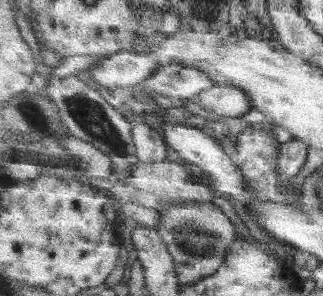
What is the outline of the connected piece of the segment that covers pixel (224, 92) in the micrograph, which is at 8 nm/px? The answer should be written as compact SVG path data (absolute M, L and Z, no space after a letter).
M215 85L196 96L194 101L197 107L205 109L205 113L227 115L229 120L237 119L254 109L250 95L234 85Z

